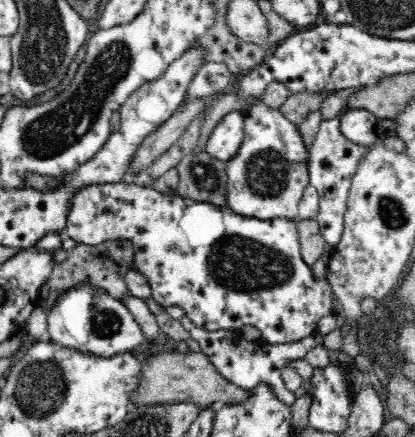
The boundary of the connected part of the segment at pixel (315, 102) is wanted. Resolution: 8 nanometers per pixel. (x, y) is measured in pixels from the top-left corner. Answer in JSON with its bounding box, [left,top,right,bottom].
[278,90,331,125]

